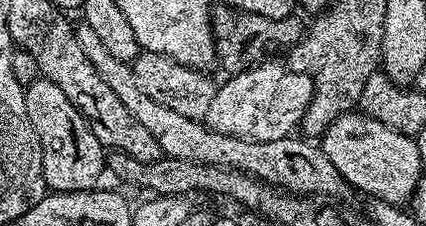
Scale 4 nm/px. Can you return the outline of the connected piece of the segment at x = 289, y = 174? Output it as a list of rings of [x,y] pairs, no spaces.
[[[79,23],[74,26],[74,30],[77,43],[81,43],[81,51],[85,51],[85,55],[93,63],[93,67],[97,67],[105,83],[113,87],[113,95],[117,95],[117,99],[125,103],[129,115],[133,115],[133,119],[137,119],[137,123],[141,123],[141,127],[145,127],[145,131],[149,131],[149,135],[157,139],[164,155],[236,169],[266,181],[268,185],[277,185],[280,189],[286,189],[289,193],[339,199],[342,198],[339,196],[343,192],[348,192],[347,180],[340,175],[337,167],[333,167],[329,155],[325,155],[325,151],[318,144],[295,135],[272,141],[249,141],[246,137],[218,133],[203,121],[185,119],[185,115],[180,115],[178,111],[169,111],[169,107],[161,107],[161,103],[149,99],[149,95],[140,91],[130,64],[121,59],[113,59],[113,55],[105,51],[101,39],[97,39],[93,27]]]

